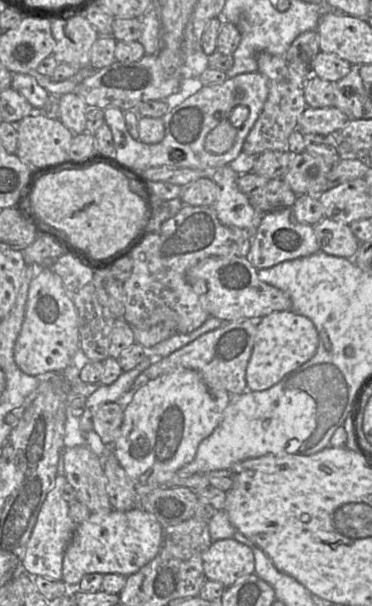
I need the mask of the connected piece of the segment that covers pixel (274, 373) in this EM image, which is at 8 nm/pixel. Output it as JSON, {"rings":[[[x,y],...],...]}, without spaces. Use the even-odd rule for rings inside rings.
{"rings":[[[292,310],[275,311],[262,317],[257,325],[253,350],[246,368],[247,390],[263,391],[310,360],[318,347],[319,336],[313,322]]]}

